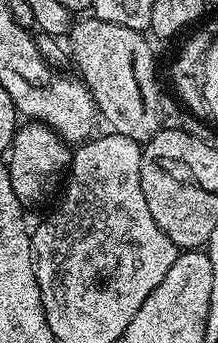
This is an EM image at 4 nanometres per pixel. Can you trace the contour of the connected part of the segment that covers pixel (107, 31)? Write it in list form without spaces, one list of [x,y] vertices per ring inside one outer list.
[[[80,17],[71,24],[66,35],[66,43],[70,48],[71,62],[76,62],[79,78],[90,89],[96,102],[99,118],[109,123],[111,130],[122,137],[130,137],[141,145],[153,139],[161,130],[160,123],[160,83],[156,80],[156,63],[152,60],[152,47],[144,40],[145,36],[134,29],[126,29],[122,25],[110,25],[110,21],[102,21],[95,17]]]

